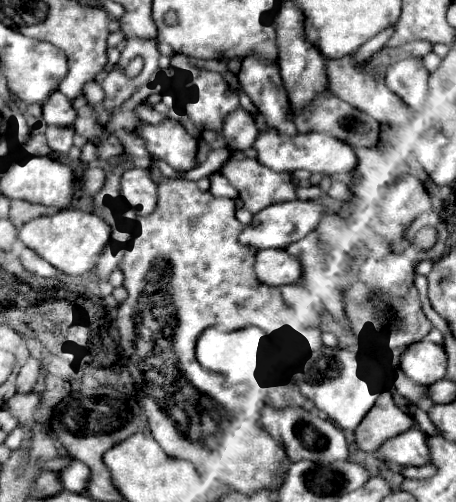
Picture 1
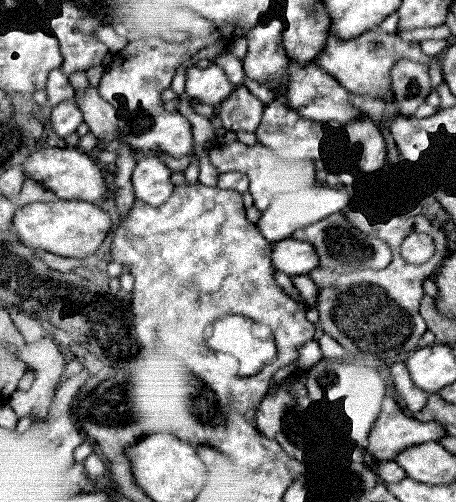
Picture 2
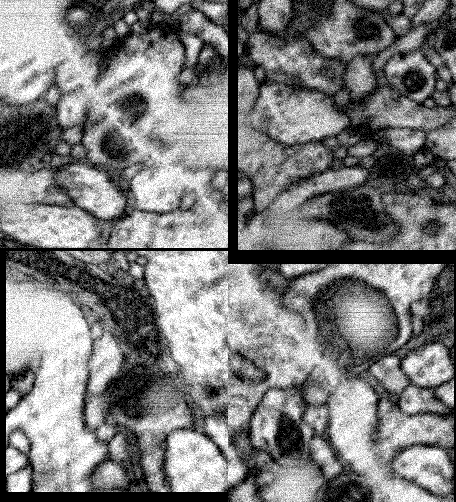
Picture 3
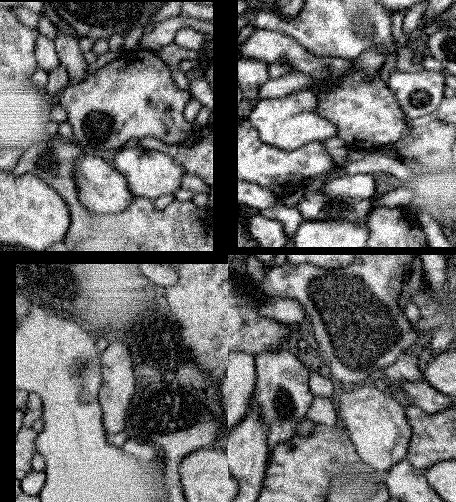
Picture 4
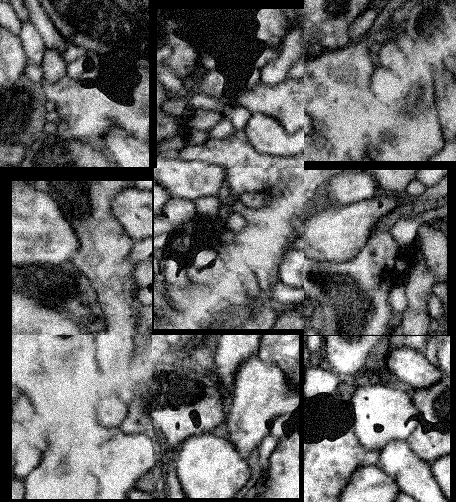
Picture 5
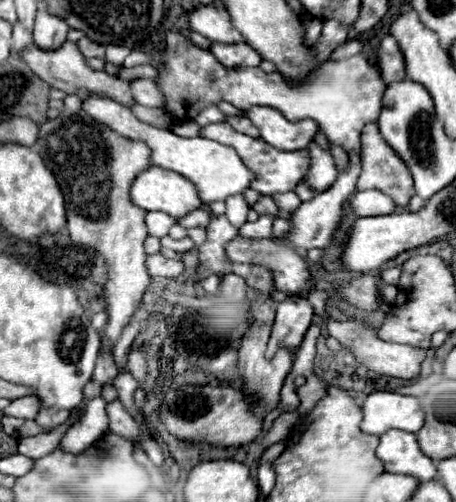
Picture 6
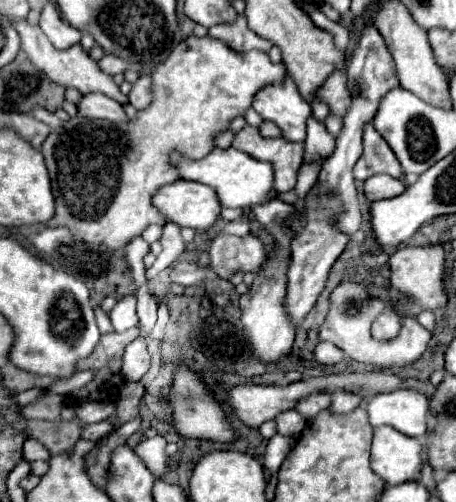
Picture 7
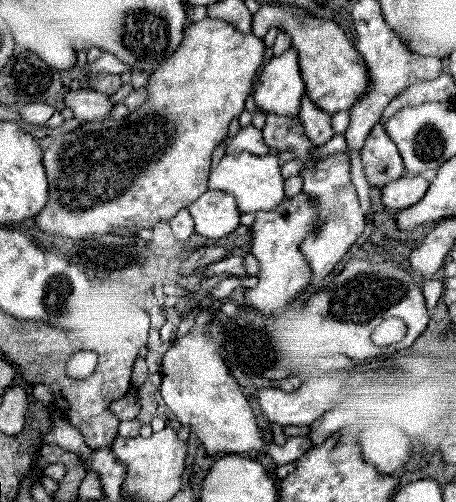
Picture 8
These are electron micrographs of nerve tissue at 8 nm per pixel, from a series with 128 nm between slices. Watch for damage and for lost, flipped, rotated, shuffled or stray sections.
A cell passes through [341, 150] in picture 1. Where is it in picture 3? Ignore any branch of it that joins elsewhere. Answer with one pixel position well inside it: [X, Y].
[297, 117]

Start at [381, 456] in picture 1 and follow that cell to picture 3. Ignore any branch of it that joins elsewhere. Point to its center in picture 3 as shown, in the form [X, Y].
[431, 467]

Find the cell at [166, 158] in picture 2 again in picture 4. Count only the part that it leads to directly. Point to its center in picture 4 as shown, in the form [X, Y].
[190, 183]

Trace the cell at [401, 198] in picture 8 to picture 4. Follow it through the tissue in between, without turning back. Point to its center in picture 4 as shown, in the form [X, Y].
[347, 187]

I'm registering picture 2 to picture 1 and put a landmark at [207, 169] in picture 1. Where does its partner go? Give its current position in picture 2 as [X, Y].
[213, 161]

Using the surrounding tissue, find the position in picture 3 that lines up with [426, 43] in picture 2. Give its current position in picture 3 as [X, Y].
[427, 37]

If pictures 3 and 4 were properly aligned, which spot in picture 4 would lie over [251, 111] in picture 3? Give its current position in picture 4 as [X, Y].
[255, 117]

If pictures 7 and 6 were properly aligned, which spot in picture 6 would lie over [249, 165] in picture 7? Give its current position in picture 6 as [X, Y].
[250, 169]

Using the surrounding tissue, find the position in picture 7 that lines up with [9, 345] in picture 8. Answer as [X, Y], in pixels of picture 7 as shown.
[6, 345]

